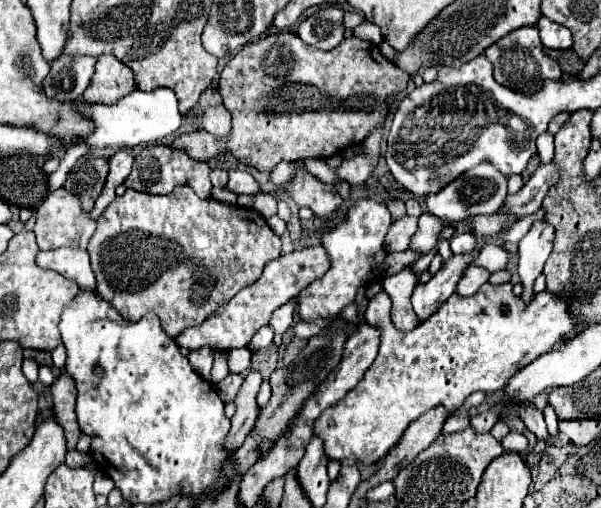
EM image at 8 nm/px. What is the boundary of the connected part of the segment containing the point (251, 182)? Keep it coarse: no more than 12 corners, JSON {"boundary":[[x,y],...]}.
{"boundary":[[229,170],[227,190],[257,194],[261,188],[249,172]]}

